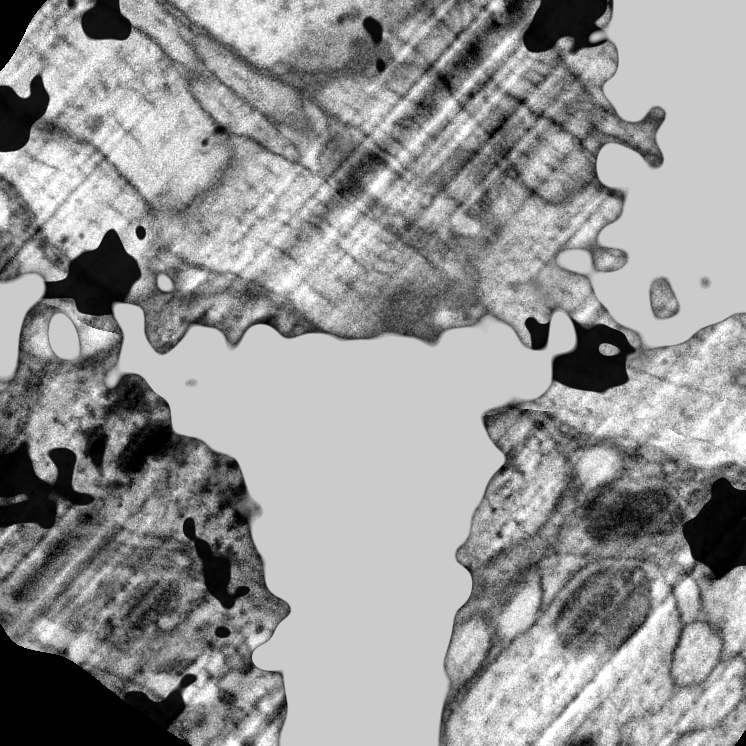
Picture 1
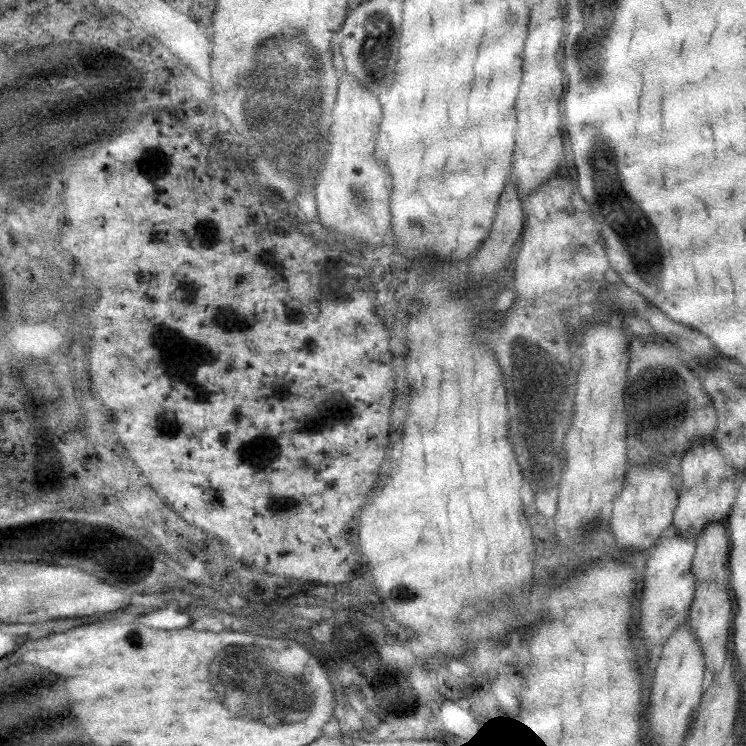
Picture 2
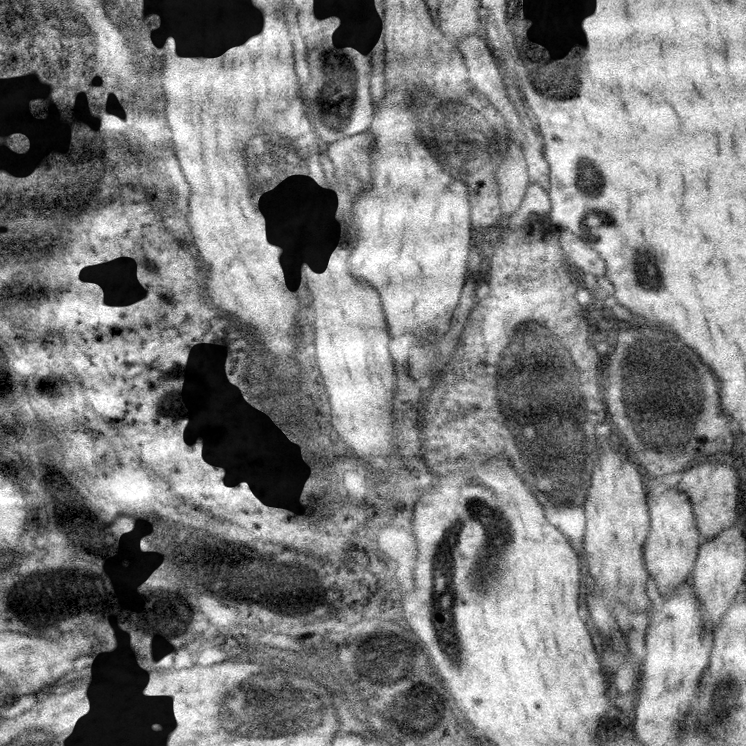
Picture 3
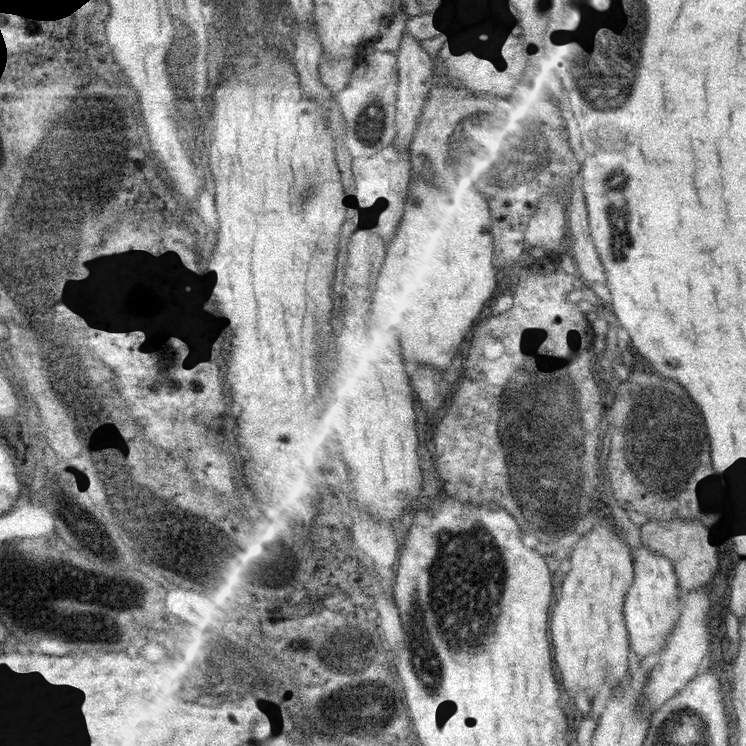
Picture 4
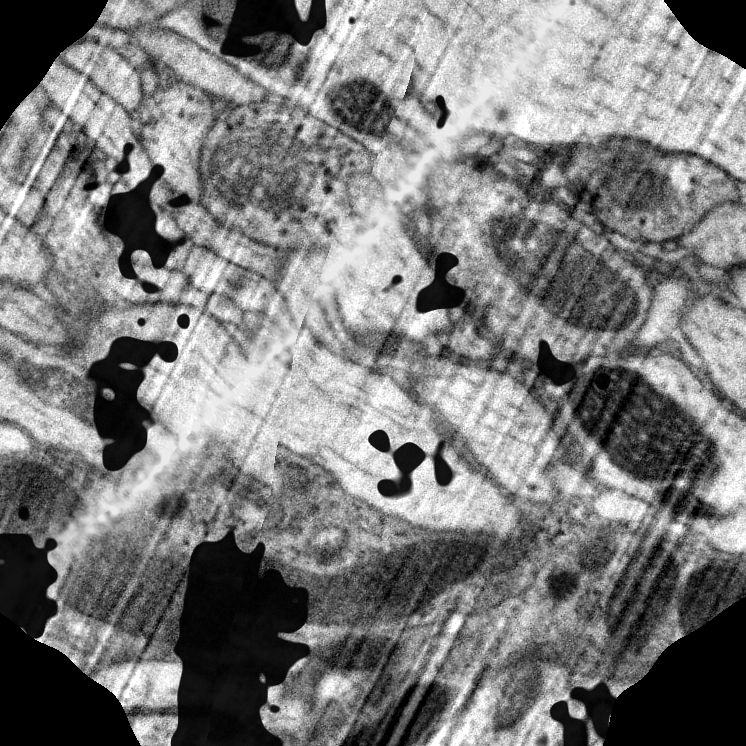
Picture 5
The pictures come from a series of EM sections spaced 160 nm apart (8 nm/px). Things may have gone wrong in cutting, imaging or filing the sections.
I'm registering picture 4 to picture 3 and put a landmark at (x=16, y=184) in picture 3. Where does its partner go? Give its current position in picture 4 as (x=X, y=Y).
(x=41, y=143)

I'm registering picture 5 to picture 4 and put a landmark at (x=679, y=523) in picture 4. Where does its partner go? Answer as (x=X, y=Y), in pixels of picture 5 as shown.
(x=698, y=208)

